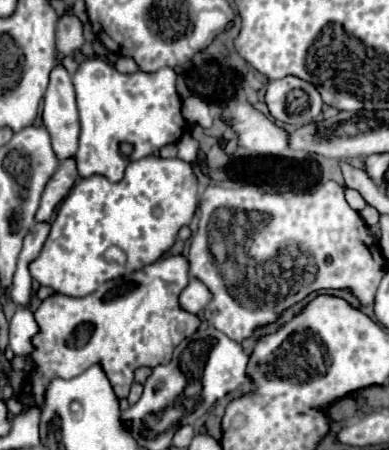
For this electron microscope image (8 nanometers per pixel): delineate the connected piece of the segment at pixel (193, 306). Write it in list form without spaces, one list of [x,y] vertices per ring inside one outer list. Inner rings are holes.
[[[191,277],[189,285],[179,295],[181,307],[187,309],[189,313],[201,313],[209,305],[209,301],[211,301],[211,291],[197,277]]]

